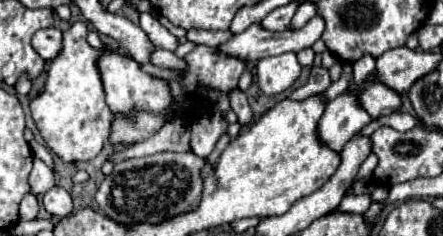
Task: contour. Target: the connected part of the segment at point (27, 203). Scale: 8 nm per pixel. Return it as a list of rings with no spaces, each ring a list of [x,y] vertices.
[[[26,194],[22,198],[22,204],[20,204],[20,218],[22,220],[34,220],[36,214],[38,214],[38,196],[34,194]]]

